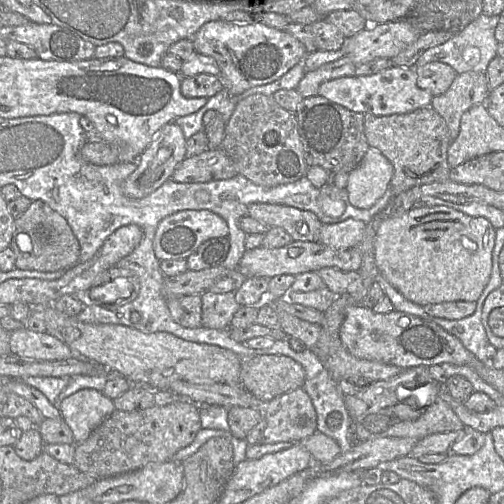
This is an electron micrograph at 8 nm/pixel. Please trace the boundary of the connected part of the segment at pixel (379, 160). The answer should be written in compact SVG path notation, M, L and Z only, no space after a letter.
M369 148L348 177L346 191L350 203L360 209L372 207L390 187L394 168L378 150Z

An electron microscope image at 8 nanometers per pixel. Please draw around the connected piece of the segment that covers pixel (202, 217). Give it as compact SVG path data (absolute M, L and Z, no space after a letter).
M183 210L176 212L158 225L154 237L154 253L158 260L187 259L205 241L211 238L228 237L229 227L226 221L209 210Z

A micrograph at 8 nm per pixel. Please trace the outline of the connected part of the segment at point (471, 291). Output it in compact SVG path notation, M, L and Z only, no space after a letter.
M416 205L403 215L382 221L374 242L374 257L382 275L407 300L420 306L450 301L474 301L492 272L496 228L484 217L473 217L448 206Z

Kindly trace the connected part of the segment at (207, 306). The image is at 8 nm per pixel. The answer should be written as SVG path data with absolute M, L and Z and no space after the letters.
M205 291L202 300L202 326L203 328L227 330L231 326L234 314L241 305L235 299L234 292L216 294Z

